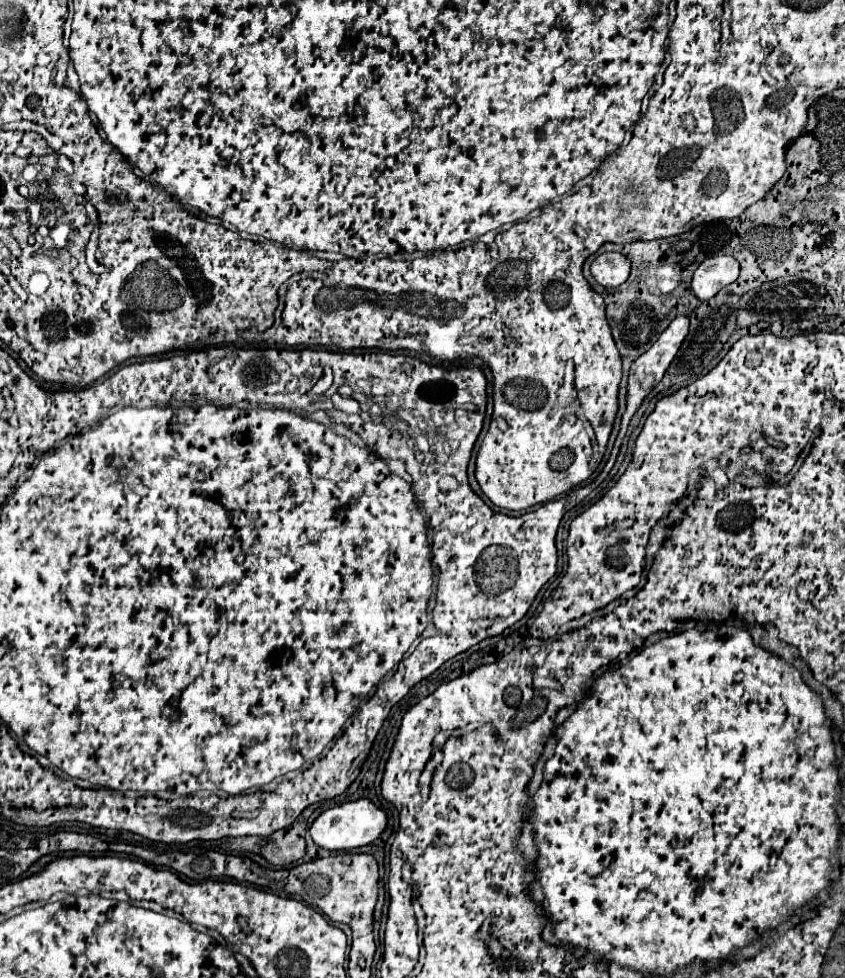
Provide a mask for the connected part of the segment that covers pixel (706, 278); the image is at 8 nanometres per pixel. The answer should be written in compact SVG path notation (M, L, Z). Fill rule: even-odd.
M708 257L694 271L690 289L698 299L712 299L722 287L734 283L738 279L740 265L734 257Z

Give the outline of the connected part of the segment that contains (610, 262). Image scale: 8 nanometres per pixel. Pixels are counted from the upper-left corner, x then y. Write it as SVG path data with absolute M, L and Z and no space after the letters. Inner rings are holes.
M602 253L590 267L594 279L604 287L618 287L630 275L630 261L622 253Z

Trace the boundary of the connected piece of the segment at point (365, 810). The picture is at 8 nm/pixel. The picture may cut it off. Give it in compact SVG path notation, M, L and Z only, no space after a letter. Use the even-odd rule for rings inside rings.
M356 799L344 805L336 805L326 809L310 827L310 835L314 839L316 845L328 849L328 851L350 851L350 849L358 849L362 845L370 845L372 841L376 841L382 831L388 825L388 817L382 809L378 809L370 799Z

